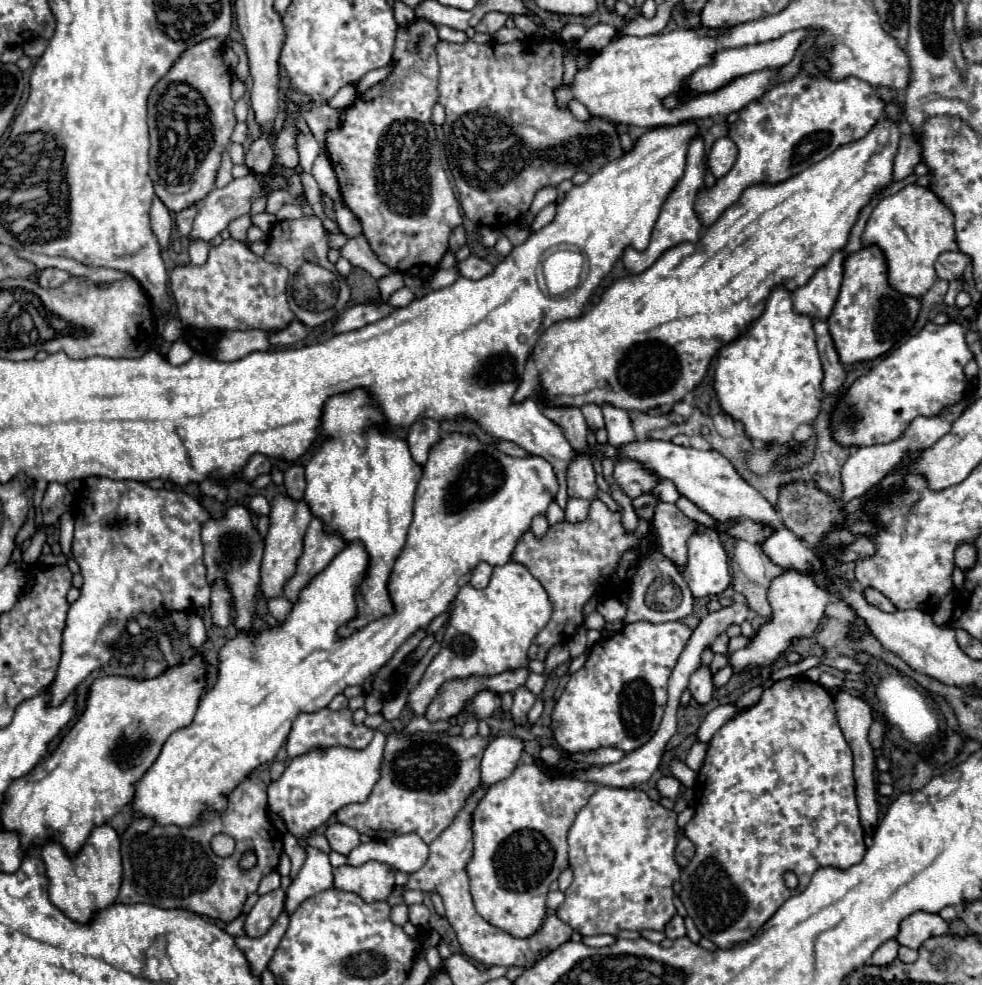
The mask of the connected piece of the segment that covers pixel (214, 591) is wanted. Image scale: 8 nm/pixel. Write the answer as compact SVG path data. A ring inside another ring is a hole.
M215 582L211 586L211 610L213 622L217 626L227 626L231 622L231 606L229 606L229 592L223 582Z

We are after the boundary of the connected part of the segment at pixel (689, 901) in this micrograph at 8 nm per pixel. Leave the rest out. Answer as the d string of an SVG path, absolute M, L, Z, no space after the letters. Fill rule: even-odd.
M803 676L785 678L775 682L775 686L767 688L763 692L759 704L753 708L743 710L739 716L729 720L725 726L719 728L719 732L711 738L707 758L703 768L699 770L697 784L695 784L695 816L685 826L685 836L695 844L695 856L689 860L689 864L681 872L681 900L687 908L687 914L693 918L697 930L711 938L719 948L729 948L735 942L749 940L775 912L777 908L791 896L803 892L813 876L815 870L823 866L837 866L837 868L849 868L851 864L857 864L863 858L865 842L863 842L863 826L859 822L859 808L855 798L855 776L853 776L853 754L849 744L843 740L843 734L839 730L835 708L833 708L833 696L819 686L817 682L811 682ZM793 870L799 876L799 886L795 890L789 890L783 882L783 872Z

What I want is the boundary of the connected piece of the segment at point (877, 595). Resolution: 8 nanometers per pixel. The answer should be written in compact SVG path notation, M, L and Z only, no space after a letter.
M863 588L863 596L865 596L865 600L871 604L871 606L875 606L875 608L879 608L879 610L883 610L883 612L895 612L897 608L879 592L879 590L875 590L875 588Z

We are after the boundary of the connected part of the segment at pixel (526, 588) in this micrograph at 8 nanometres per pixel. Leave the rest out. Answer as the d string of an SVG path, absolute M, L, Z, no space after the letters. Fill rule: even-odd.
M507 562L493 568L487 588L477 590L465 584L451 604L449 628L441 640L441 650L427 666L421 682L409 692L407 708L413 716L425 716L427 706L439 694L447 680L463 680L471 676L495 676L509 668L529 664L527 652L533 638L551 618L551 602L543 586L519 562Z

